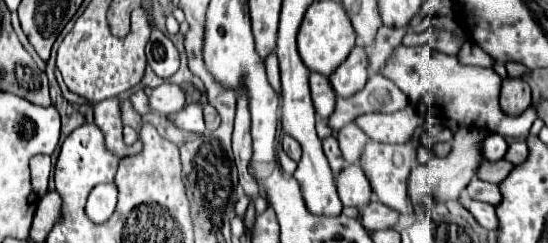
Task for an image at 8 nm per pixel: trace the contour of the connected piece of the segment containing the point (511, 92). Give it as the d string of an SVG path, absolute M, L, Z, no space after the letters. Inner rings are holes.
M506 77L502 81L502 89L500 89L500 107L502 107L502 111L506 111L508 115L518 115L530 103L532 103L530 87L524 79Z

